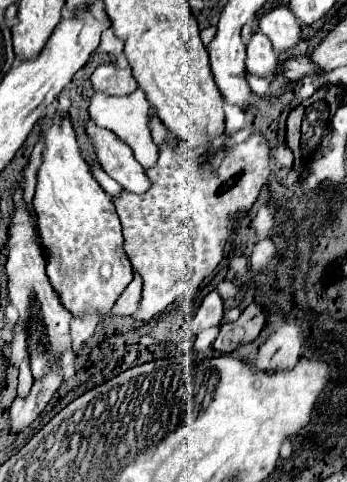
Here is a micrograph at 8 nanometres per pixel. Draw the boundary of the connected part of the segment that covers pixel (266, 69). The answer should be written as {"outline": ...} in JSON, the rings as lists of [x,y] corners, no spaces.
{"outline":[[[259,31],[247,43],[247,71],[257,77],[277,77],[283,71],[271,41]]]}

